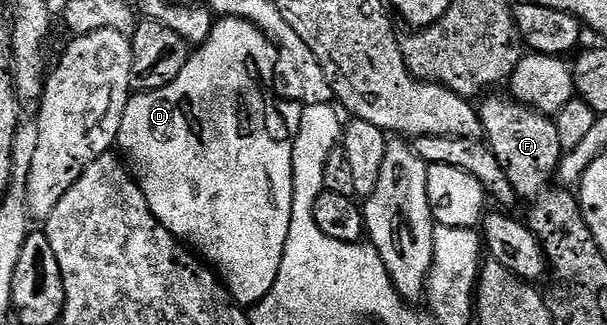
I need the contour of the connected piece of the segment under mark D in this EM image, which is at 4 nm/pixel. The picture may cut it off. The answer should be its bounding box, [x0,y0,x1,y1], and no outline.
[116,16,303,306]

